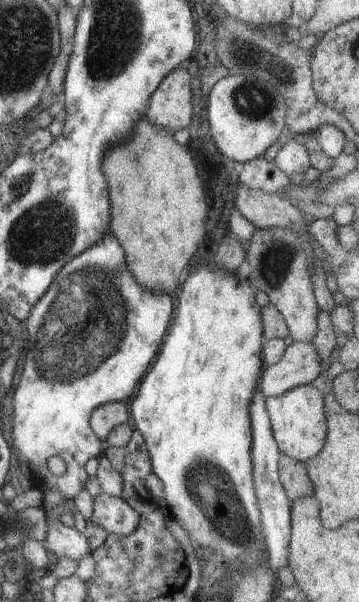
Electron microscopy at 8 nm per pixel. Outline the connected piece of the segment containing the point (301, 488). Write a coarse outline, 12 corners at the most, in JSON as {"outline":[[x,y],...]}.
{"outline":[[281,453],[281,484],[292,502],[314,496],[303,461]]}

